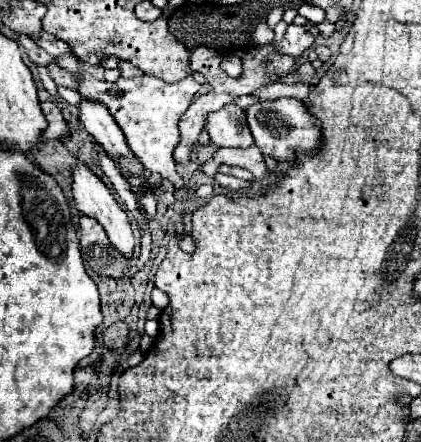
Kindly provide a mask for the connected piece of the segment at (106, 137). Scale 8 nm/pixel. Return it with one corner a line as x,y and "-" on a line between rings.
85,97
81,99
81,103
79,103
79,121
81,121
81,125
87,129
87,133
113,157
113,161
115,163
119,163
119,167
127,173
127,175
135,175
135,177
139,177
141,181
143,181
143,185
145,185
145,177
143,177
143,165
135,159
135,155
131,153
131,149
127,147
127,143
125,143
125,137
123,137
123,131
119,129
119,125
117,125
117,121
111,117
111,113
107,111
107,107
103,105
103,103
99,103
99,101
85,101

